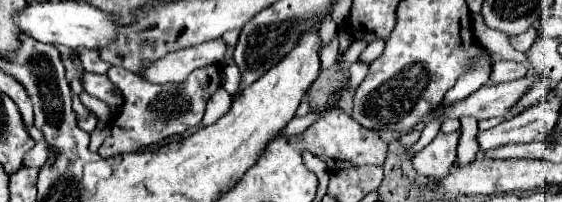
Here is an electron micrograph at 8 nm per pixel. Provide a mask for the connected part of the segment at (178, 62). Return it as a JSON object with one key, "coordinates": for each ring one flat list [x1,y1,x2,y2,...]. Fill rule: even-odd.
{"coordinates":[[222,38,198,46,190,46,186,50,176,50,166,58,160,58,158,62,150,64,150,68,146,68,142,76,154,84,182,82,196,68,210,66,210,64,222,66,226,50,228,46]]}

